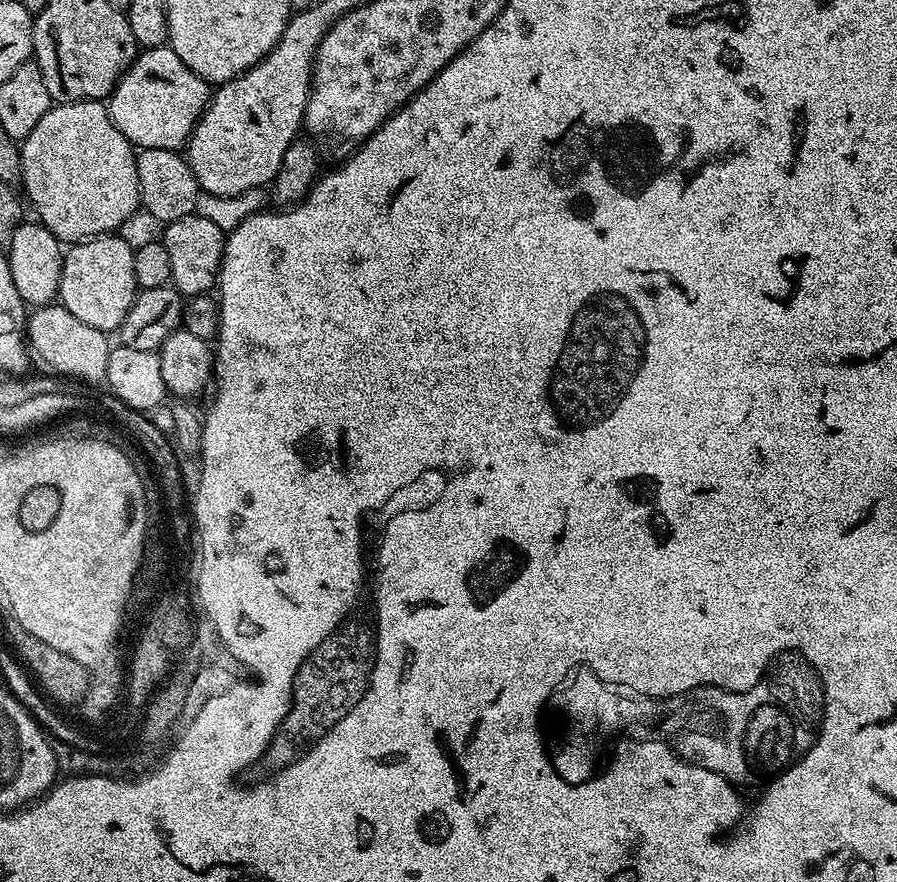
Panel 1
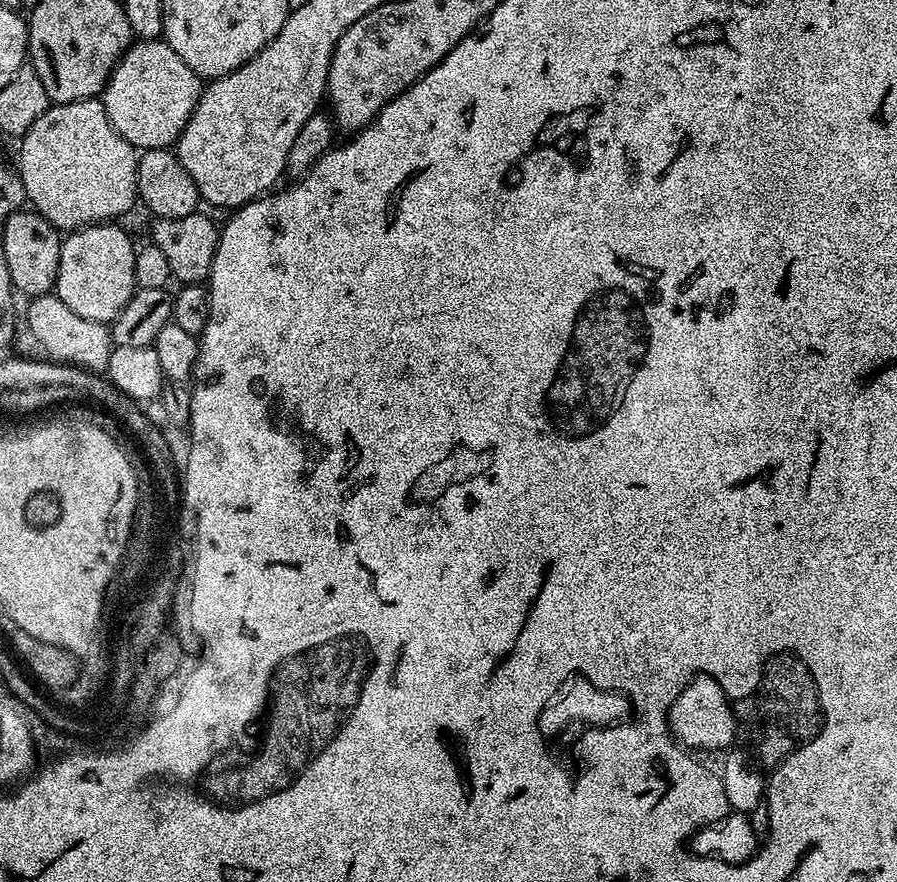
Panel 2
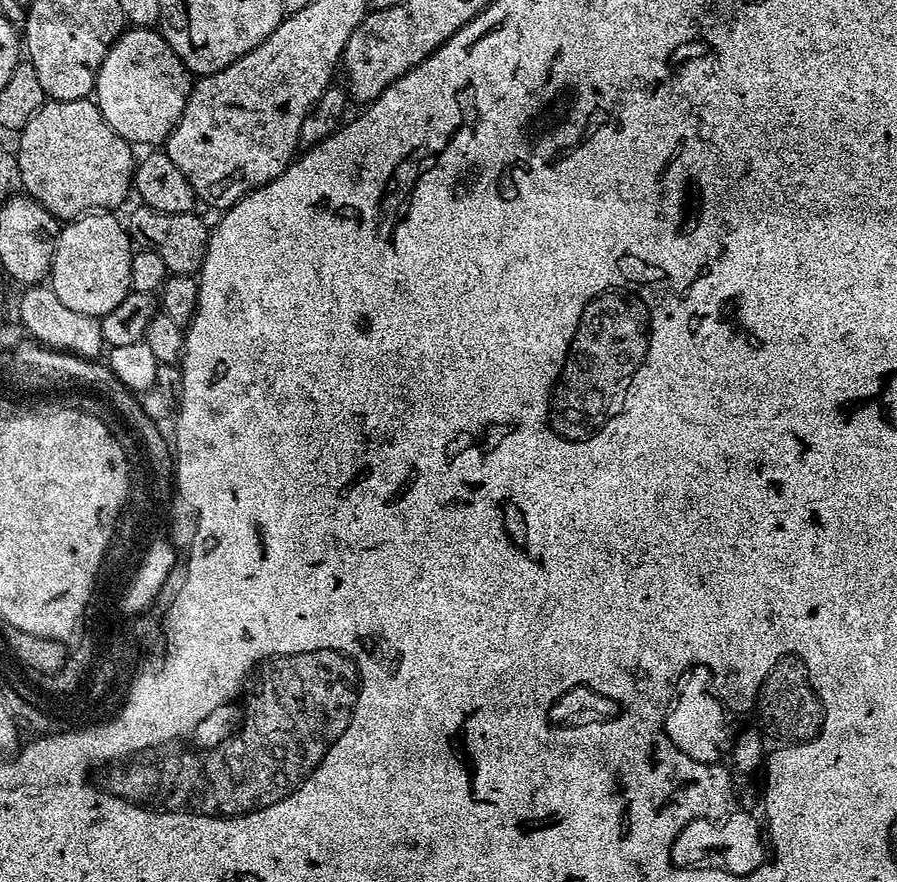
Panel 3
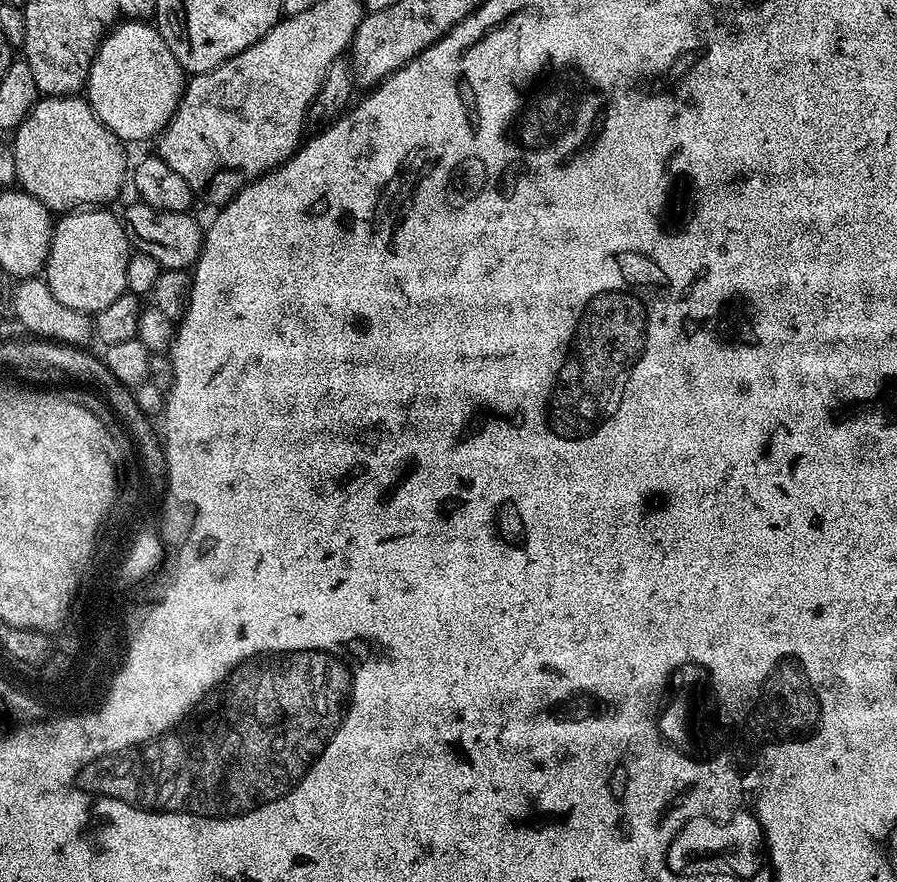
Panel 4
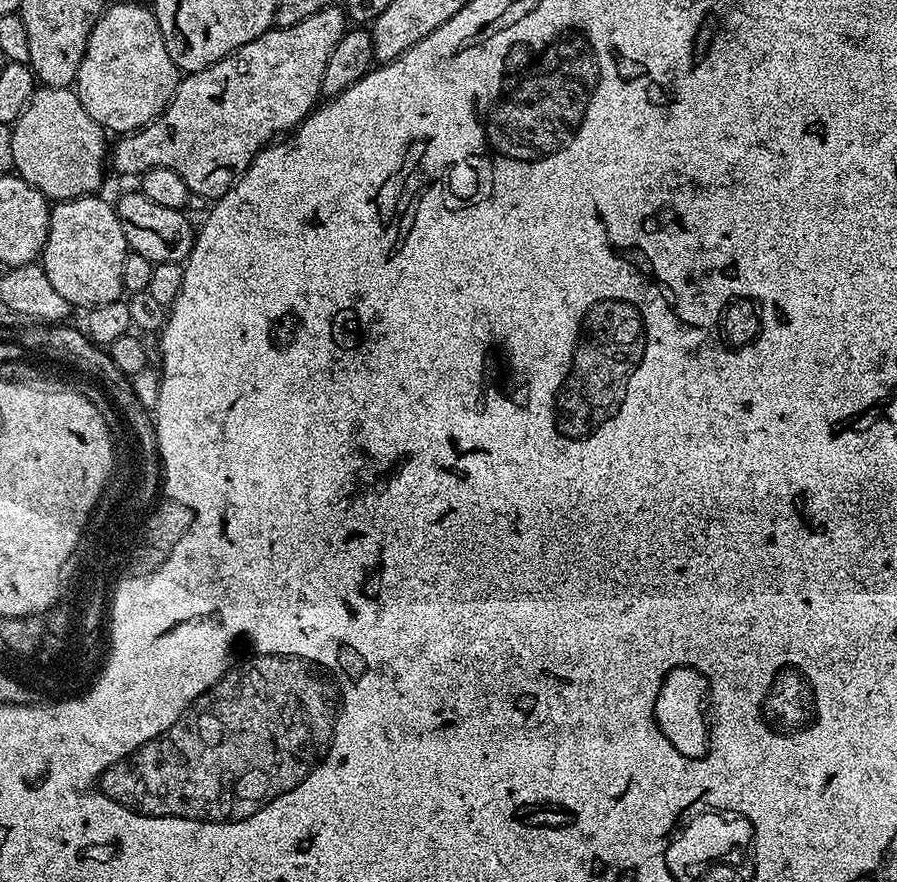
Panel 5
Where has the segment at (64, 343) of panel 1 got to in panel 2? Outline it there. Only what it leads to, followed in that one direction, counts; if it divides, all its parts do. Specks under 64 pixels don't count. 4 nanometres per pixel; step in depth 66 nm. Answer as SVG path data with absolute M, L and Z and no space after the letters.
M54 294L34 296L27 301L28 328L32 336L40 340L47 355L58 364L73 364L79 368L89 368L92 372L103 373L110 362L110 354L114 347L112 330L108 324L94 322L90 318L82 318L74 314L66 302L62 302Z

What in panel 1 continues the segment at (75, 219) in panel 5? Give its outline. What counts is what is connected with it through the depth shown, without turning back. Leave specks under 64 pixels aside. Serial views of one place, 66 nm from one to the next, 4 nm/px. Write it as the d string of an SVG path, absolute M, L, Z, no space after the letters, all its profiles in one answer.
M105 234L73 243L65 251L59 303L74 318L102 330L115 333L122 326L130 306L136 300L138 285L134 278L134 248L120 234Z

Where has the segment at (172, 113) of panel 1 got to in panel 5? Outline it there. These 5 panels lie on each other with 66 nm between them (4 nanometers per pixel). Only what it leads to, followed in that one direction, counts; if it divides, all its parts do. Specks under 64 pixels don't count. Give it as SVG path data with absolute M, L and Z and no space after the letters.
M109 3L100 15L100 21L92 28L82 66L76 75L74 91L86 114L90 114L90 118L94 118L94 122L98 122L101 128L109 133L131 134L146 127L150 121L157 120L164 113L164 108L172 100L181 79L182 73L166 50L162 30L151 7Z

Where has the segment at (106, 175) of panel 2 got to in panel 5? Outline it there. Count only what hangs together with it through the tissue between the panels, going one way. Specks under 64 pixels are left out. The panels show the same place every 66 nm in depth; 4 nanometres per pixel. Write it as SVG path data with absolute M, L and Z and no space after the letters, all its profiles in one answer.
M37 87L26 110L11 125L11 130L15 175L30 182L30 186L37 188L49 201L77 200L80 196L101 191L110 144L104 141L105 129L86 114L71 87Z

